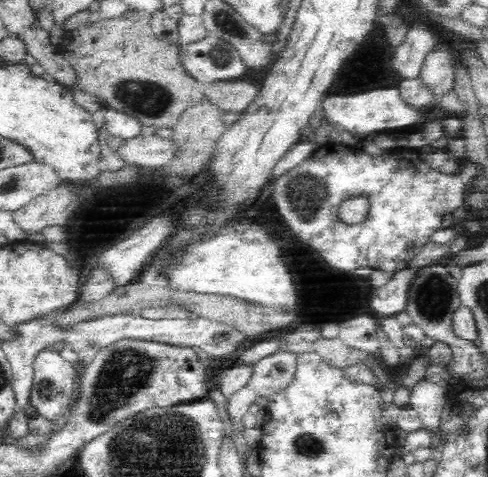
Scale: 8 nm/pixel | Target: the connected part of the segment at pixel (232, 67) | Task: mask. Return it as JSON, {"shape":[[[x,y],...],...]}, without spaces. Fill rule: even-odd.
{"shape":[[[212,33],[194,42],[178,45],[186,72],[200,84],[233,81],[246,74],[246,65],[236,47]]]}

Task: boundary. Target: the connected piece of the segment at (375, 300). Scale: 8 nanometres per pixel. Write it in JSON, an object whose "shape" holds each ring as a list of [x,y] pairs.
{"shape":[[[410,268],[400,270],[394,273],[392,280],[384,286],[375,288],[370,296],[372,316],[385,319],[404,311],[407,305],[408,287],[414,275],[415,270]]]}

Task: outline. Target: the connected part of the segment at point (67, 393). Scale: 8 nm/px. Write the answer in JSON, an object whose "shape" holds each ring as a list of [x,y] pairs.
{"shape":[[[41,350],[33,362],[34,374],[31,389],[31,408],[33,414],[41,415],[47,420],[55,432],[60,432],[66,426],[66,410],[74,396],[75,381],[74,364],[64,360],[56,350]]]}

